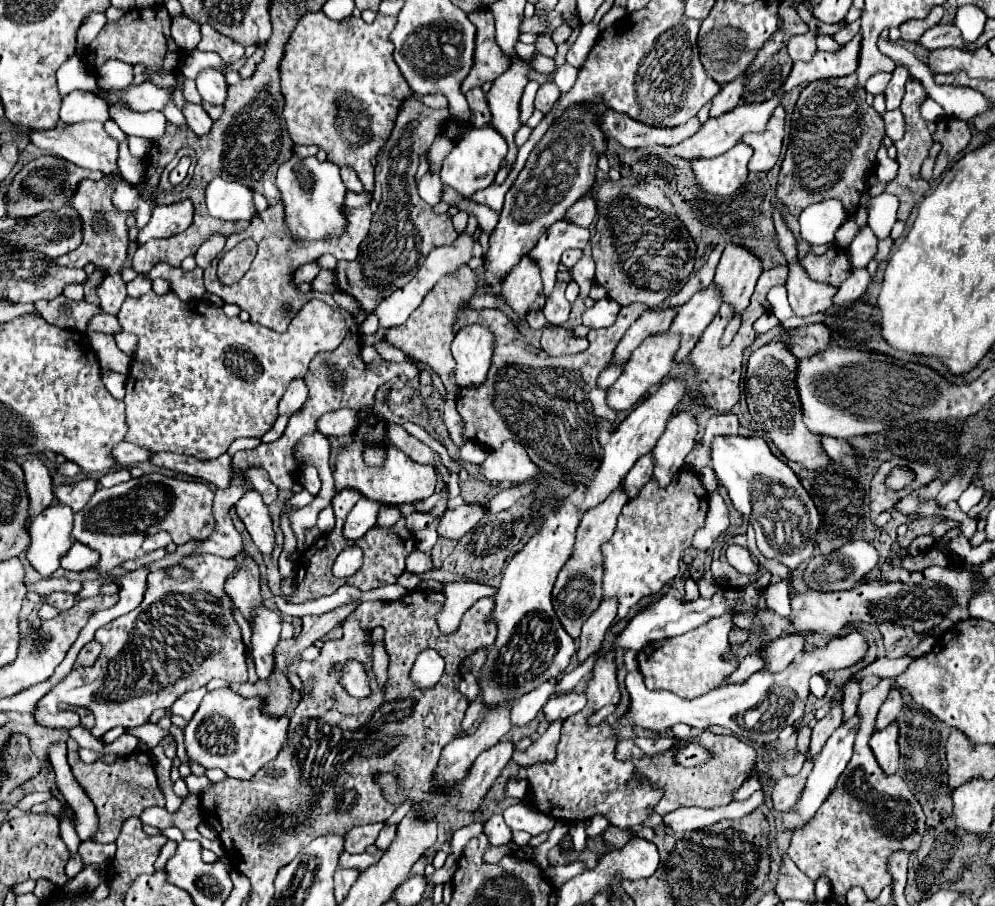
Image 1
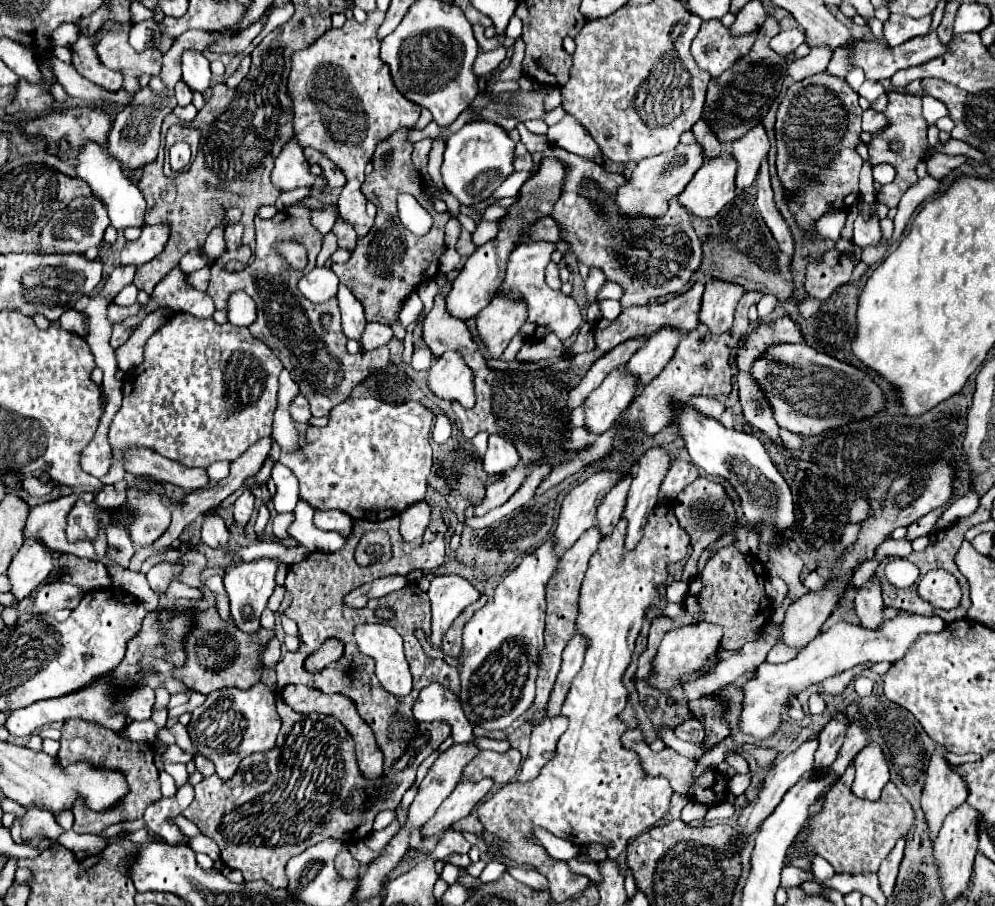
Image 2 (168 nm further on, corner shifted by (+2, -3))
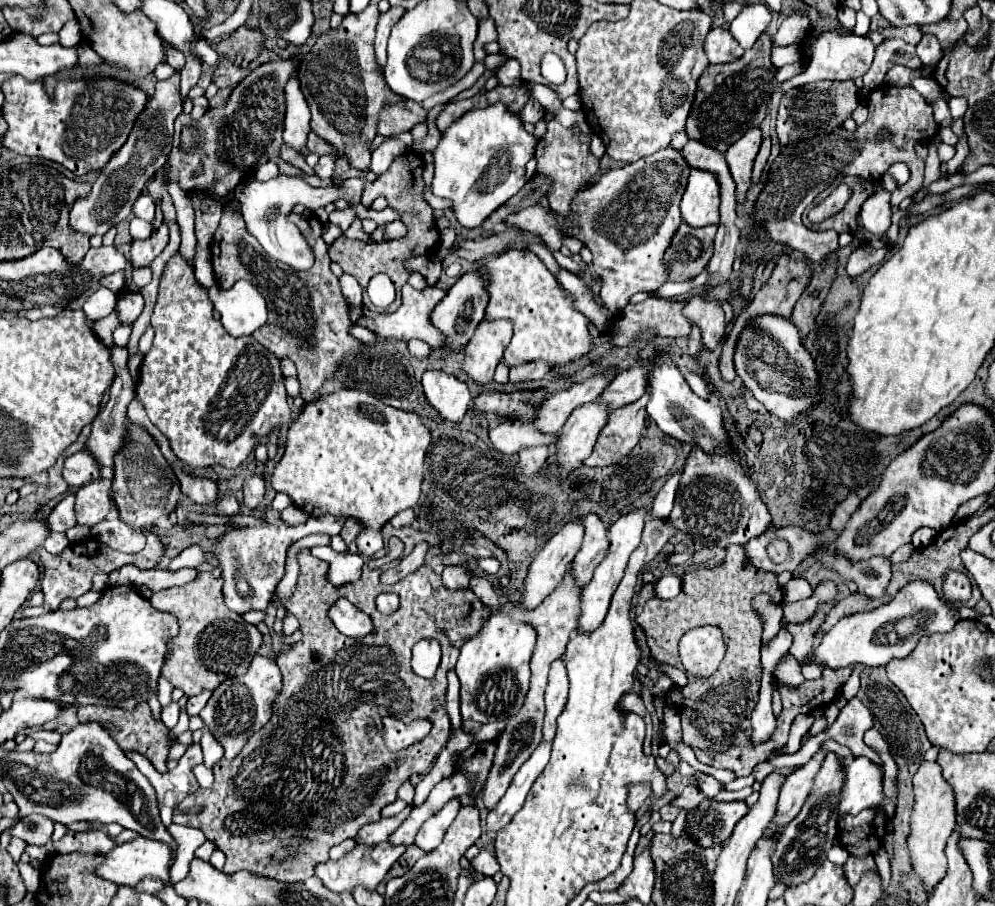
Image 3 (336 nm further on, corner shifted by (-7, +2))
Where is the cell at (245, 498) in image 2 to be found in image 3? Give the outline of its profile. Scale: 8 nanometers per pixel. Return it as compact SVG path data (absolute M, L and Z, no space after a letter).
M253 476L253 478L247 478L245 484L243 484L243 504L247 510L255 510L259 506L259 502L263 500L263 494L265 494L265 482L261 476Z

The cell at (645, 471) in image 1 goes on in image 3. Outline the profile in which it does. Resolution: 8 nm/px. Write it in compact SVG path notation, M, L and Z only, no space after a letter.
M597 514L585 516L585 538L581 550L577 552L575 560L571 562L575 578L581 586L591 580L591 574L599 562L603 562L603 554L607 554L607 524Z

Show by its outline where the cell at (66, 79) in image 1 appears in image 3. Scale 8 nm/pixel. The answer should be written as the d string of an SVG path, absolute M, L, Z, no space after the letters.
M71 20L67 22L61 30L59 30L59 42L63 46L77 46L81 42L81 30L79 30L79 22L77 20Z

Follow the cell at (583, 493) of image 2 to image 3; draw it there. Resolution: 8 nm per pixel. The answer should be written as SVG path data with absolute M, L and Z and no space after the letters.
M583 516L581 518L575 518L571 522L567 522L543 548L541 552L535 556L531 568L529 568L529 574L525 578L525 584L523 584L523 596L521 596L521 602L527 610L533 610L541 604L541 600L551 594L559 584L561 584L561 578L567 570L567 566L573 562L575 554L579 552L579 546L583 542L583 534L585 534L585 526L583 526Z

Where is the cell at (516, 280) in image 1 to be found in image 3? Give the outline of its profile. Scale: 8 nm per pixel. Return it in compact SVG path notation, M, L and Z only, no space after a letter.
M483 320L477 326L477 330L467 346L463 370L475 382L489 384L493 380L493 372L507 348L507 342L511 342L511 322Z

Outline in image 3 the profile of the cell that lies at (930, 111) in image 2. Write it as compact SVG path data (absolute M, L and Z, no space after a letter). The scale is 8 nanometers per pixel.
M953 96L953 98L947 100L947 106L949 106L949 112L951 112L953 118L961 118L965 114L965 110L967 110L967 100Z

